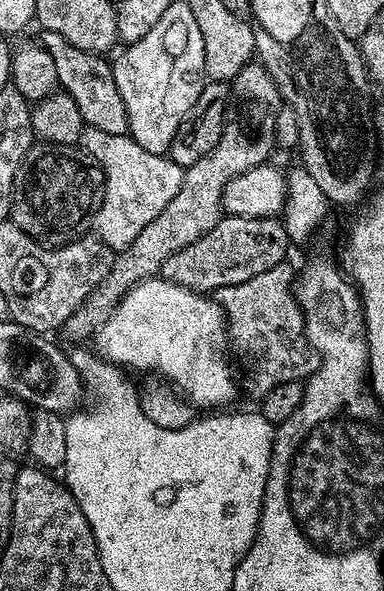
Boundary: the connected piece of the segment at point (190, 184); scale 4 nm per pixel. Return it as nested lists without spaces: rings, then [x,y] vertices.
[[[250,61],[231,81],[231,98],[225,109],[225,124],[221,130],[219,141],[211,153],[199,157],[195,165],[185,168],[183,185],[179,185],[179,193],[171,197],[167,209],[127,245],[127,249],[116,252],[111,269],[99,285],[85,298],[83,305],[67,317],[63,334],[69,339],[92,340],[98,329],[115,313],[122,297],[137,283],[154,278],[160,272],[163,261],[171,257],[171,253],[179,253],[179,249],[187,249],[203,233],[211,233],[217,222],[223,218],[221,202],[227,189],[227,181],[231,177],[239,177],[239,173],[247,173],[247,169],[255,169],[260,163],[272,156],[277,142],[275,141],[275,117],[279,117],[279,109],[283,100],[277,82],[267,73],[260,62]]]

